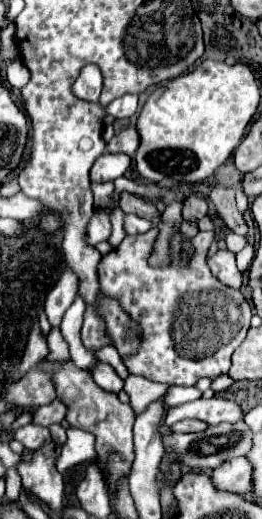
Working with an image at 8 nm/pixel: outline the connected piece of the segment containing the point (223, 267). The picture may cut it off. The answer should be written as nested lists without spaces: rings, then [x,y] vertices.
[[[217,251],[209,259],[211,273],[227,287],[239,289],[241,287],[241,271],[235,265],[235,255],[231,251]]]

